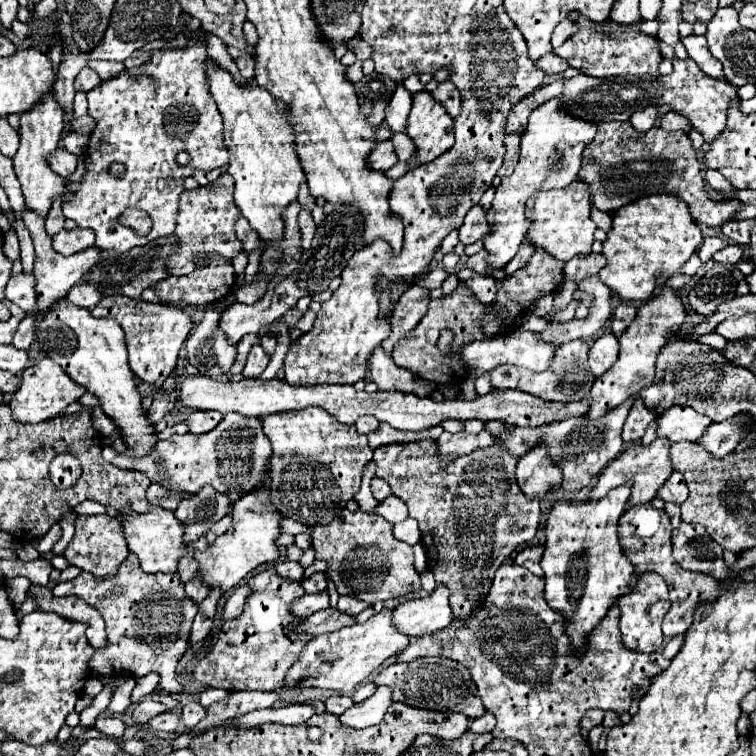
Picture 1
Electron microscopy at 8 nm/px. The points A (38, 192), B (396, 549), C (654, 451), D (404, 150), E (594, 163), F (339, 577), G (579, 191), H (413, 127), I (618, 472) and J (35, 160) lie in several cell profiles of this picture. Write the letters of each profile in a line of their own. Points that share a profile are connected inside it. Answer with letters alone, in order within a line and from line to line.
A J
B F
C I
D
E
G
H

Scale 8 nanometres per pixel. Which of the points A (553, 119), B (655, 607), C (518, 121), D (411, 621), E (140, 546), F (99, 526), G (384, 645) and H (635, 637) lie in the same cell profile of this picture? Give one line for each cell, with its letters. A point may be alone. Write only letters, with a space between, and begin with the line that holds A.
A
B H
C
D
E
F
G

